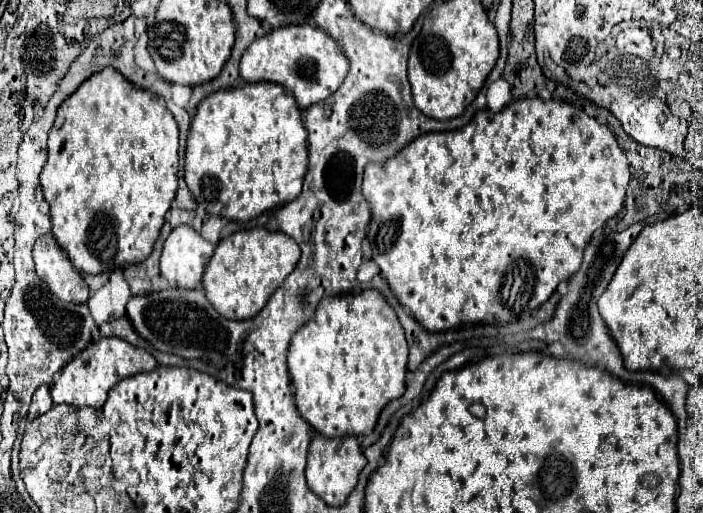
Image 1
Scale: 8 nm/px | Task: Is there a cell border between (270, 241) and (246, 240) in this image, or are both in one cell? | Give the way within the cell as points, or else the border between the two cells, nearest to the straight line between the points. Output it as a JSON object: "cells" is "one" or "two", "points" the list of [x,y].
{"cells":"one","points":[[257,235]]}

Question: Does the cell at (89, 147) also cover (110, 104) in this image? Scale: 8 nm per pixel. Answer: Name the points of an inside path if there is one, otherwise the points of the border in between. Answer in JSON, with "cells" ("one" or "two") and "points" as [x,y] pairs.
{"cells":"one","points":[[102,124]]}

